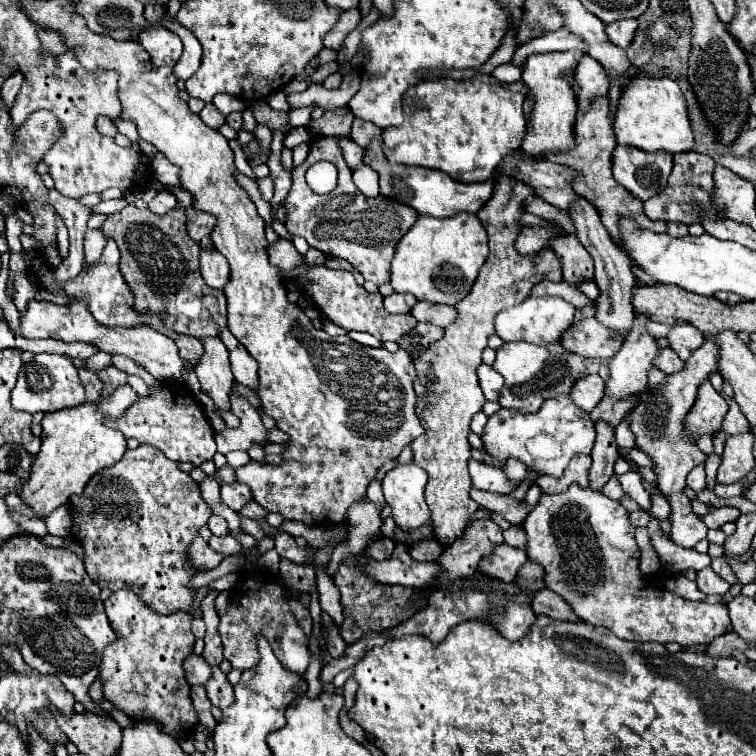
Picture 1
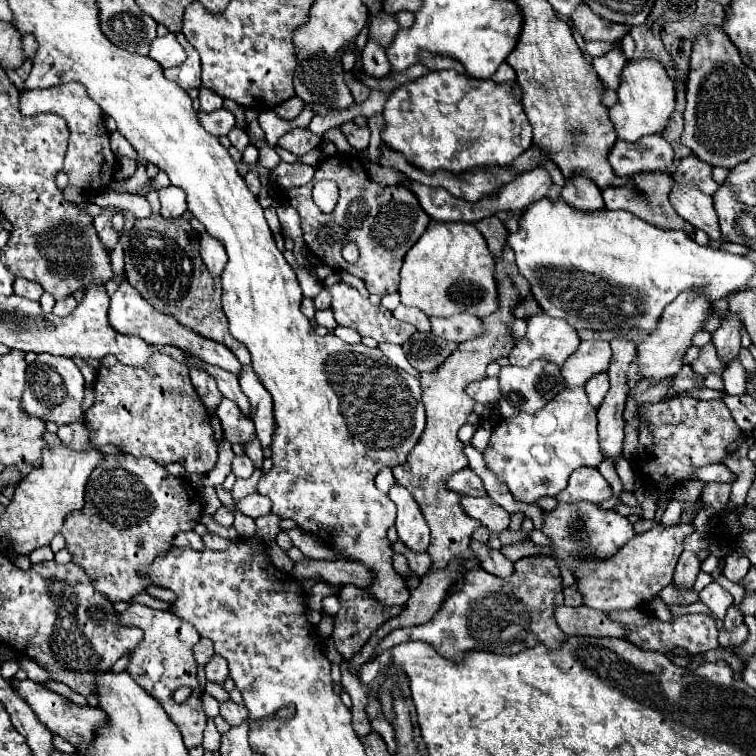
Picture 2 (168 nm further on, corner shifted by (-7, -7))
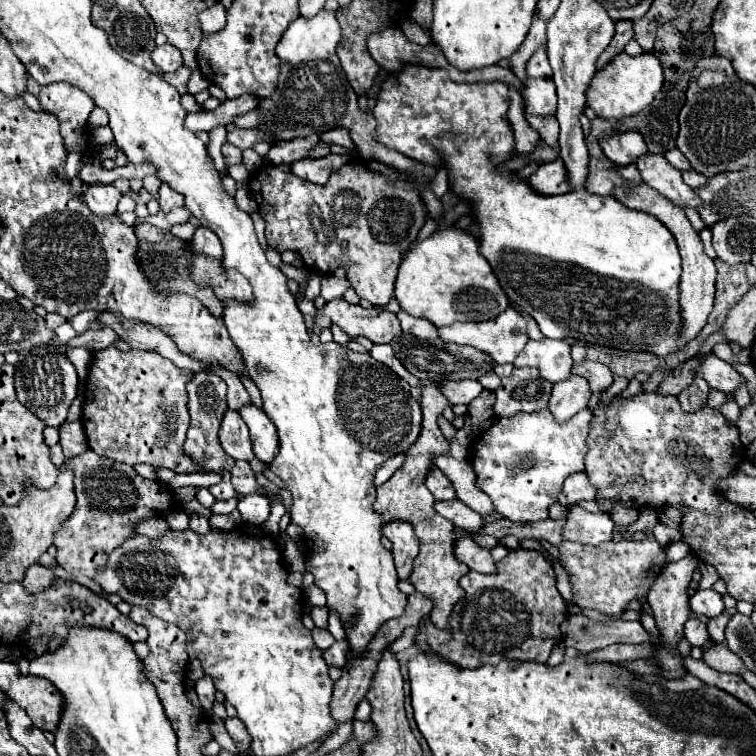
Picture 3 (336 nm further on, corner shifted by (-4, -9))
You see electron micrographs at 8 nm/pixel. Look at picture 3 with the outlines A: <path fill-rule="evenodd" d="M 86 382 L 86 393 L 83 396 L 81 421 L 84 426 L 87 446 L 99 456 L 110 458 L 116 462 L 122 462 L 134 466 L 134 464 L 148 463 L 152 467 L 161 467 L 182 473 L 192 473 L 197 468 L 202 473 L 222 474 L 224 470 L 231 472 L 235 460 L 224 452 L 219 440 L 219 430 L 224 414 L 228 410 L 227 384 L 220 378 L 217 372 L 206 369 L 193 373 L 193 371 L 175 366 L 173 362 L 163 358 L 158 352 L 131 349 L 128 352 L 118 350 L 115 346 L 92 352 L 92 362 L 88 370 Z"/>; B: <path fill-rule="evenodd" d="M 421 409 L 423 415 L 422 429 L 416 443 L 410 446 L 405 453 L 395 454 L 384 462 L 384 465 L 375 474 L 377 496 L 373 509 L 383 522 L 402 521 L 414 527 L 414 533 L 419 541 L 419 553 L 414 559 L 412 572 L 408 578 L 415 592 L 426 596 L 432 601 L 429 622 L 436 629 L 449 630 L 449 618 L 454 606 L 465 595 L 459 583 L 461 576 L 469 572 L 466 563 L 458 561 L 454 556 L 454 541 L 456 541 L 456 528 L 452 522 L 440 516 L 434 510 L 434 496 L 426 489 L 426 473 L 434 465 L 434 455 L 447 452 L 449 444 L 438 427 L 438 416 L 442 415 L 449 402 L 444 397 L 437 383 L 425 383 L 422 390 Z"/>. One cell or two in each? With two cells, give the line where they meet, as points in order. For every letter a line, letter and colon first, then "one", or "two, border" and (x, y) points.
A: two, border (194, 373), (186, 385), (187, 410), (190, 418), (182, 451), (194, 463), (196, 468)
B: two, border (405, 453), (403, 462), (386, 481), (377, 487)

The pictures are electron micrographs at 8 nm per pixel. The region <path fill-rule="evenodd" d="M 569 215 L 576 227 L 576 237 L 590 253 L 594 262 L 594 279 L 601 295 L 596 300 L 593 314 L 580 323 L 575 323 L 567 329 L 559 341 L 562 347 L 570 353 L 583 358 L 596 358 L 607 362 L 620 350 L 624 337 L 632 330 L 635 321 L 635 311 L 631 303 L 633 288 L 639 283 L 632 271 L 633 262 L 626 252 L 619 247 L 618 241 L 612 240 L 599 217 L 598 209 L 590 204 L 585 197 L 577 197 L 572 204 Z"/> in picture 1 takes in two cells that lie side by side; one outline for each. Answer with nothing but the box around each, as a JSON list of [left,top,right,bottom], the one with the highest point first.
[[569,197,639,337],[559,314,624,362]]

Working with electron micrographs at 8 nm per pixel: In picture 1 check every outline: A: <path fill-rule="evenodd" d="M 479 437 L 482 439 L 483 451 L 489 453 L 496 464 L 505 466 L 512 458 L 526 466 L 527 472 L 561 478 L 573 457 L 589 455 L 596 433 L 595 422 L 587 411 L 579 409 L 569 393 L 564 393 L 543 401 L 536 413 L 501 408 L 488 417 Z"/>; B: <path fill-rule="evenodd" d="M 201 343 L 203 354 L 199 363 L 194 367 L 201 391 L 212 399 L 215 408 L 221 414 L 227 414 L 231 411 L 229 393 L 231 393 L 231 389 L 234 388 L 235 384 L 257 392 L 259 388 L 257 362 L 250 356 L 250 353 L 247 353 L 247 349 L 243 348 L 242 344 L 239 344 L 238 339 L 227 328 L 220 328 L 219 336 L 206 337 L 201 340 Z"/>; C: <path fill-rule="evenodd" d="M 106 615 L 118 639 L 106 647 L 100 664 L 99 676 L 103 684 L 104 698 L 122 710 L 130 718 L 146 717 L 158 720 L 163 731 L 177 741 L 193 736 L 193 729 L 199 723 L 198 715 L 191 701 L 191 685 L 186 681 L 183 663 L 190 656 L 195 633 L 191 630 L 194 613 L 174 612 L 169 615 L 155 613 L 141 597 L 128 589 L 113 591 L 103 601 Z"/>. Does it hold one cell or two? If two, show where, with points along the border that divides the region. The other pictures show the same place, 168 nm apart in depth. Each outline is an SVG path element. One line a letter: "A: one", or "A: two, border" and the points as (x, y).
A: one
B: two, border (219, 336), (227, 350), (230, 370), (235, 383)
C: one

